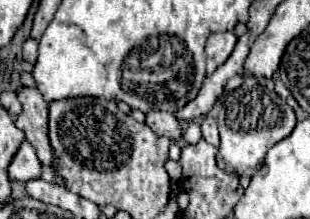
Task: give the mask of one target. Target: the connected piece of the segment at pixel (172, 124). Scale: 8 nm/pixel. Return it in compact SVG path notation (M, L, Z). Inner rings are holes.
M151 111L147 113L147 125L157 133L157 135L165 135L171 141L179 141L181 135L181 127L179 121L173 113L165 113L165 111Z

